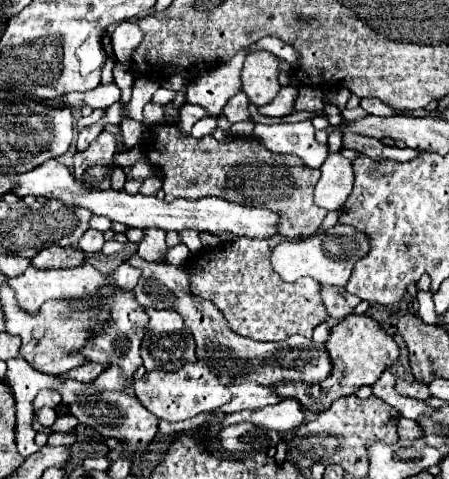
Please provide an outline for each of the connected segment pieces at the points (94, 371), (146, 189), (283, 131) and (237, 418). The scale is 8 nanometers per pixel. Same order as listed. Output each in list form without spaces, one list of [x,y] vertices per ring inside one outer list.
[[[86,362],[86,364],[82,364],[80,368],[74,368],[74,370],[70,370],[70,372],[64,372],[64,374],[60,374],[58,378],[60,380],[78,380],[78,382],[90,382],[90,380],[94,380],[94,376],[98,376],[98,372],[102,372],[102,368],[98,368],[98,364],[90,364],[90,362]]]
[[[158,176],[146,178],[140,186],[140,194],[156,194],[158,190],[162,190],[162,180]]]
[[[310,120],[296,124],[256,124],[254,138],[276,154],[294,154],[302,158],[308,168],[320,168],[328,156],[328,146],[314,140],[314,126]]]
[[[286,398],[280,400],[274,406],[266,406],[266,408],[258,408],[258,410],[242,410],[236,414],[226,414],[220,418],[222,426],[230,426],[230,424],[240,424],[240,422],[252,422],[260,428],[268,428],[268,430],[276,430],[276,432],[288,432],[294,430],[296,426],[300,426],[306,420],[302,406],[298,404],[298,400]]]

